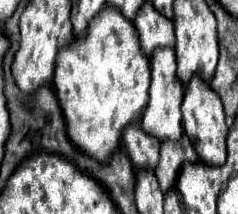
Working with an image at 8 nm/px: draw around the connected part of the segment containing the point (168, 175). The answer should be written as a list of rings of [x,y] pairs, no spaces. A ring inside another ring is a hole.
[[[183,138],[177,142],[161,142],[161,156],[159,156],[159,164],[155,168],[155,176],[161,184],[161,190],[165,192],[167,188],[171,188],[175,184],[177,172],[183,166],[183,162],[187,162],[191,158],[191,144]]]

